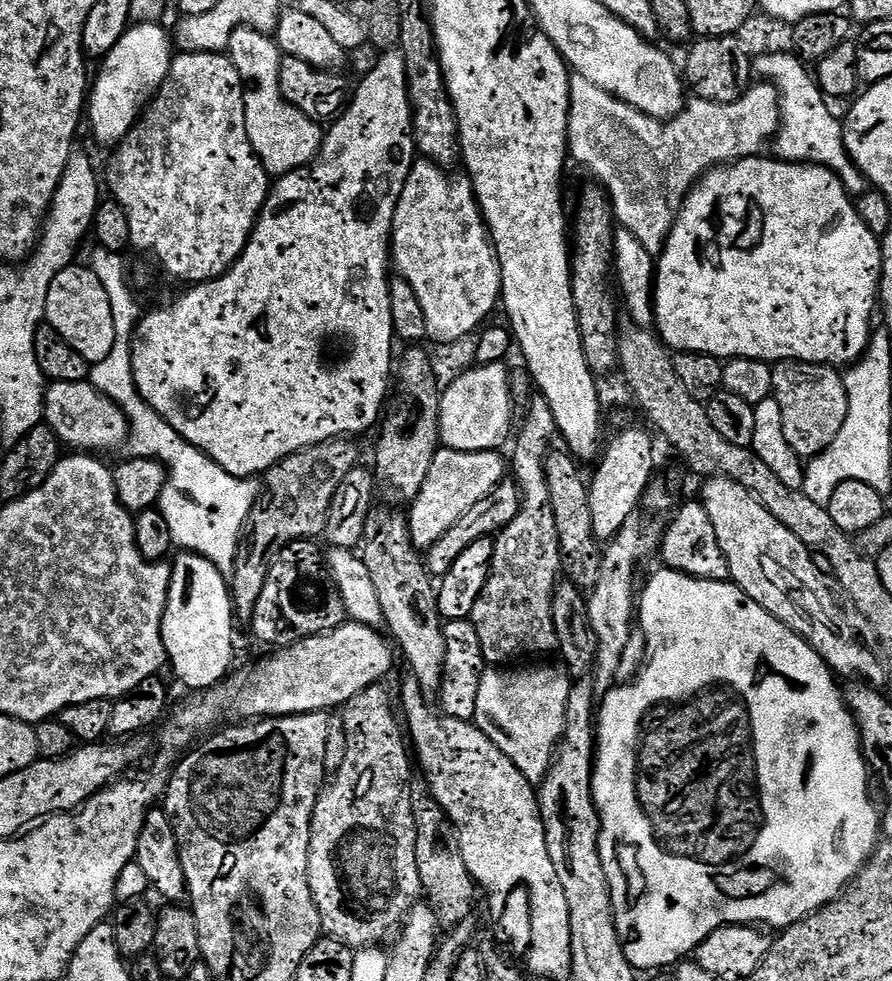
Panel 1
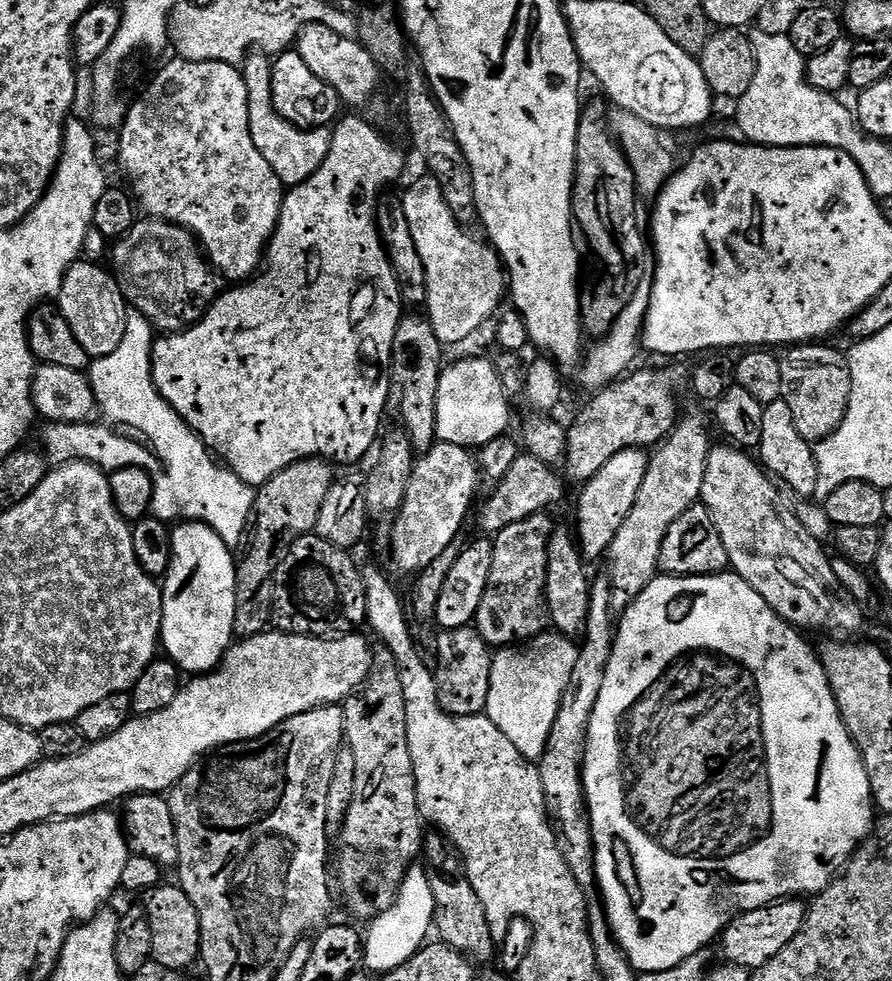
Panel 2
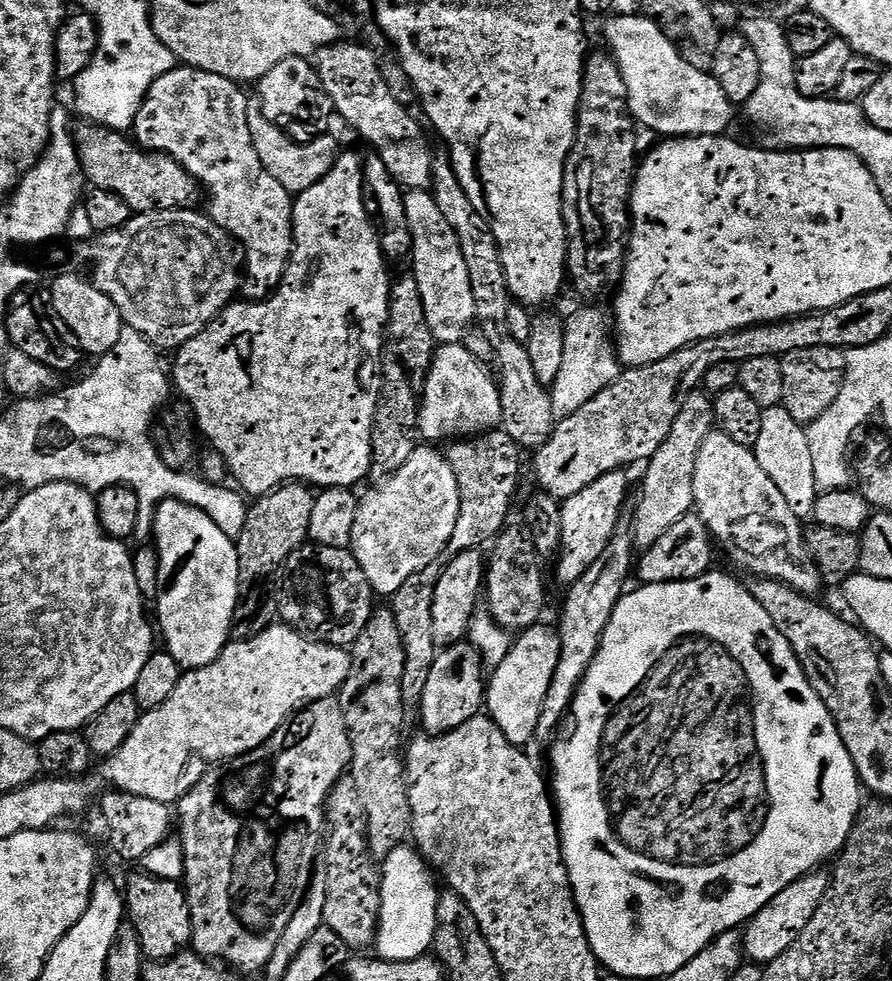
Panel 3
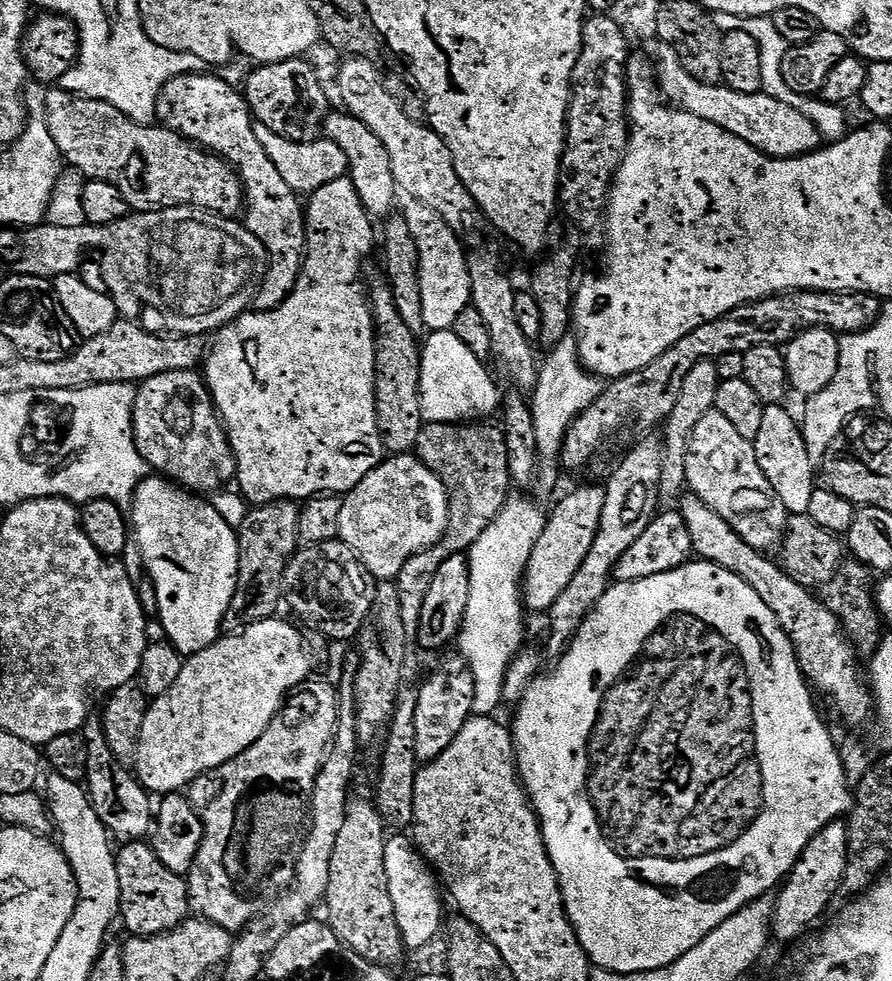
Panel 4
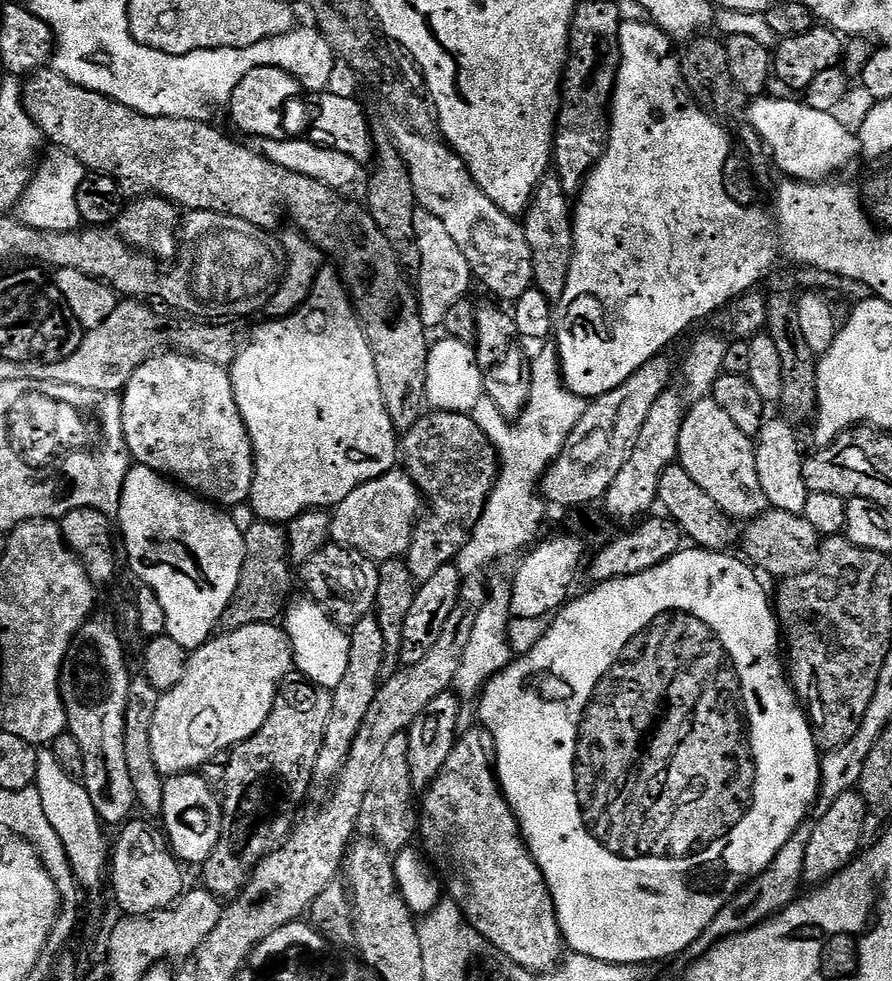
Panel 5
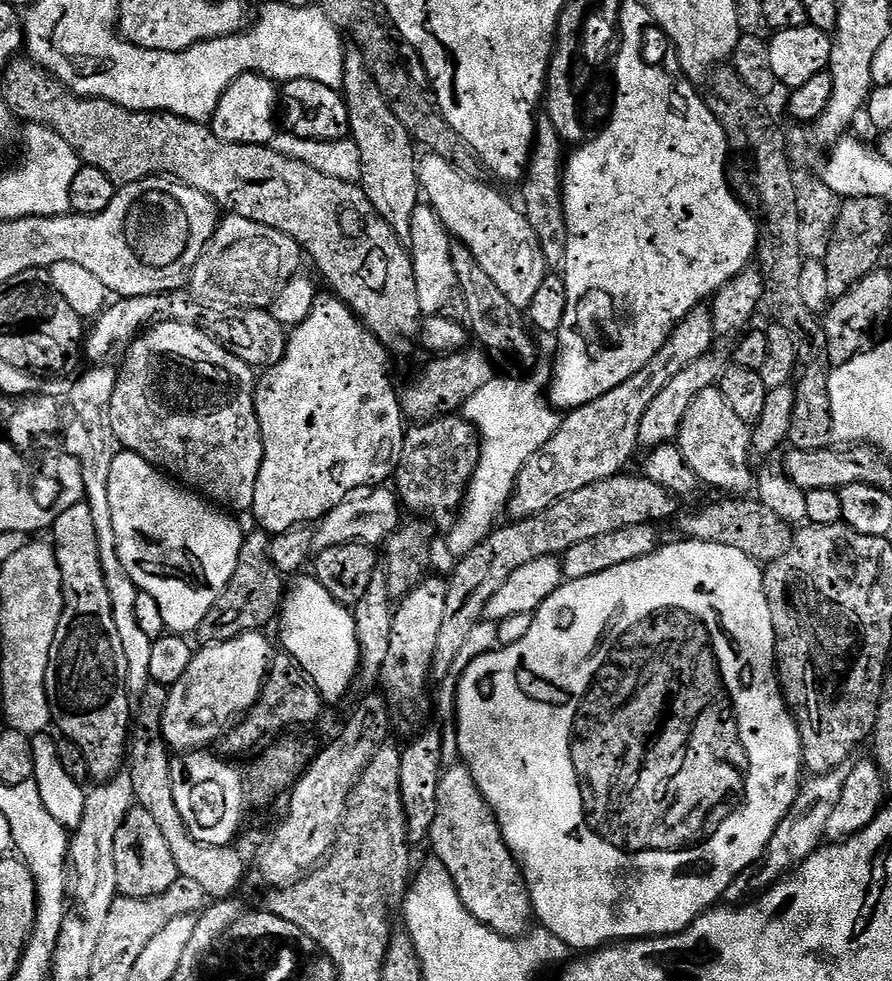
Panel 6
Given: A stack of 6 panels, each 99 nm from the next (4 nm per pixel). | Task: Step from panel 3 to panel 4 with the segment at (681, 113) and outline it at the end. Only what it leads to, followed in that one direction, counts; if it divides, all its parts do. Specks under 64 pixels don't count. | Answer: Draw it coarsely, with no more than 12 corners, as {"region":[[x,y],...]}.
{"region":[[675,51],[656,65],[673,107],[722,126],[776,159],[824,138],[792,105],[763,92],[700,83]]}

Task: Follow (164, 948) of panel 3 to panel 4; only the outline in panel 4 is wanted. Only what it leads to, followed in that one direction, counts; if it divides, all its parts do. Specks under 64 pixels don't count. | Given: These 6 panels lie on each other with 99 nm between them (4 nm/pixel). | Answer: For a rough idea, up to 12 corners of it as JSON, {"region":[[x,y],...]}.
{"region":[[143,839],[116,852],[120,916],[157,936],[190,916],[188,881]]}

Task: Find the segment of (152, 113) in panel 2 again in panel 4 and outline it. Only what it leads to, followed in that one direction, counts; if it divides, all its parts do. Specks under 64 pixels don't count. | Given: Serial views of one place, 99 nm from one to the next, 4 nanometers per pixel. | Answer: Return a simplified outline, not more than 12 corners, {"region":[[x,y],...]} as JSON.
{"region":[[179,76],[156,120],[220,156],[268,248],[254,308],[286,302],[306,251],[306,208],[262,150],[241,89]]}

